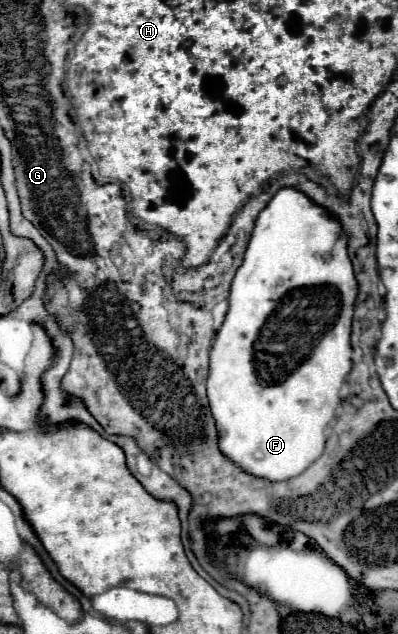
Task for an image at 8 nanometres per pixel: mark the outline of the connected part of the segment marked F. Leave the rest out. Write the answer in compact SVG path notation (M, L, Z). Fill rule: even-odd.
M282 187L272 201L260 211L256 219L256 227L252 231L252 237L246 247L244 261L240 269L236 271L230 287L230 307L224 317L224 323L216 335L216 341L210 351L210 365L208 365L208 379L206 379L206 393L208 393L208 403L212 417L216 421L218 429L218 449L234 461L240 469L246 469L246 473L254 477L262 477L268 481L286 481L302 471L306 471L324 451L324 441L326 441L326 427L334 421L334 411L340 405L340 387L344 385L350 369L352 369L352 345L350 345L350 323L352 323L352 313L354 313L354 301L358 293L358 283L354 279L354 271L348 259L348 249L346 249L348 237L342 231L342 225L338 217L330 215L324 207L312 203L304 193L296 191L294 187Z

